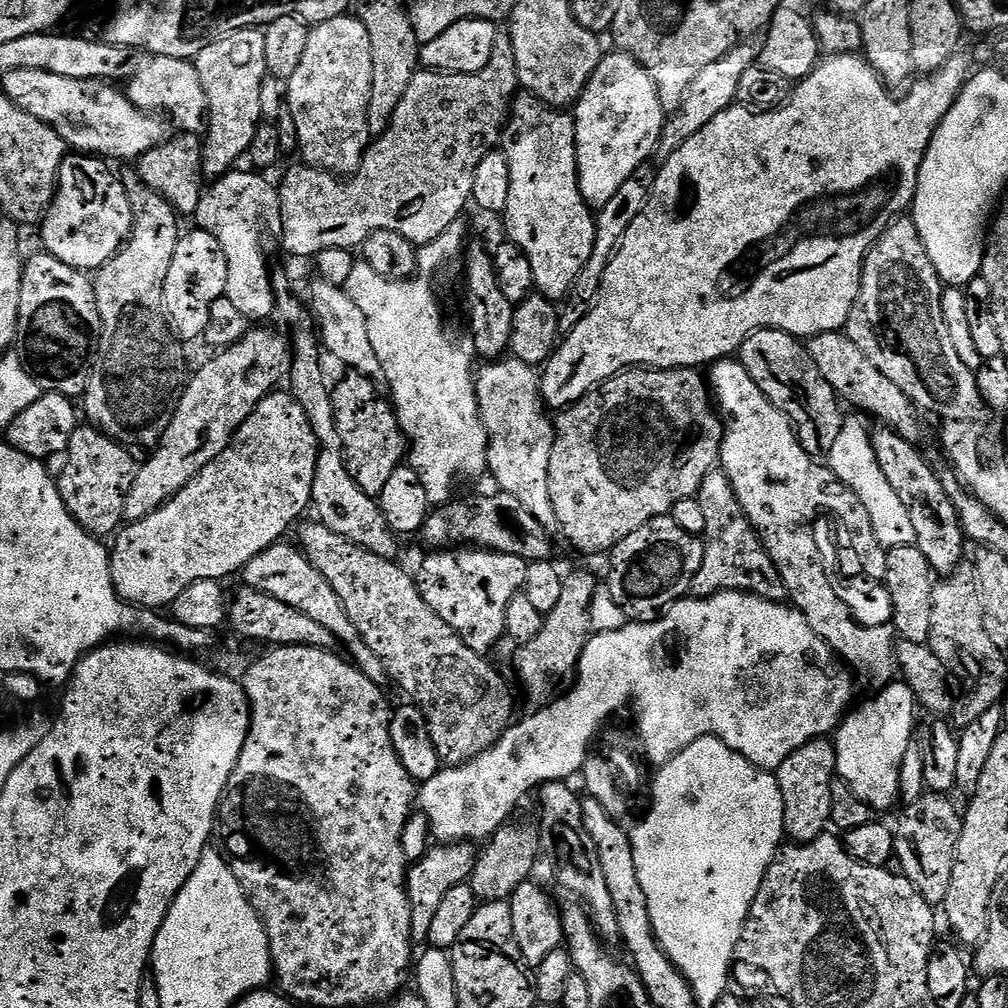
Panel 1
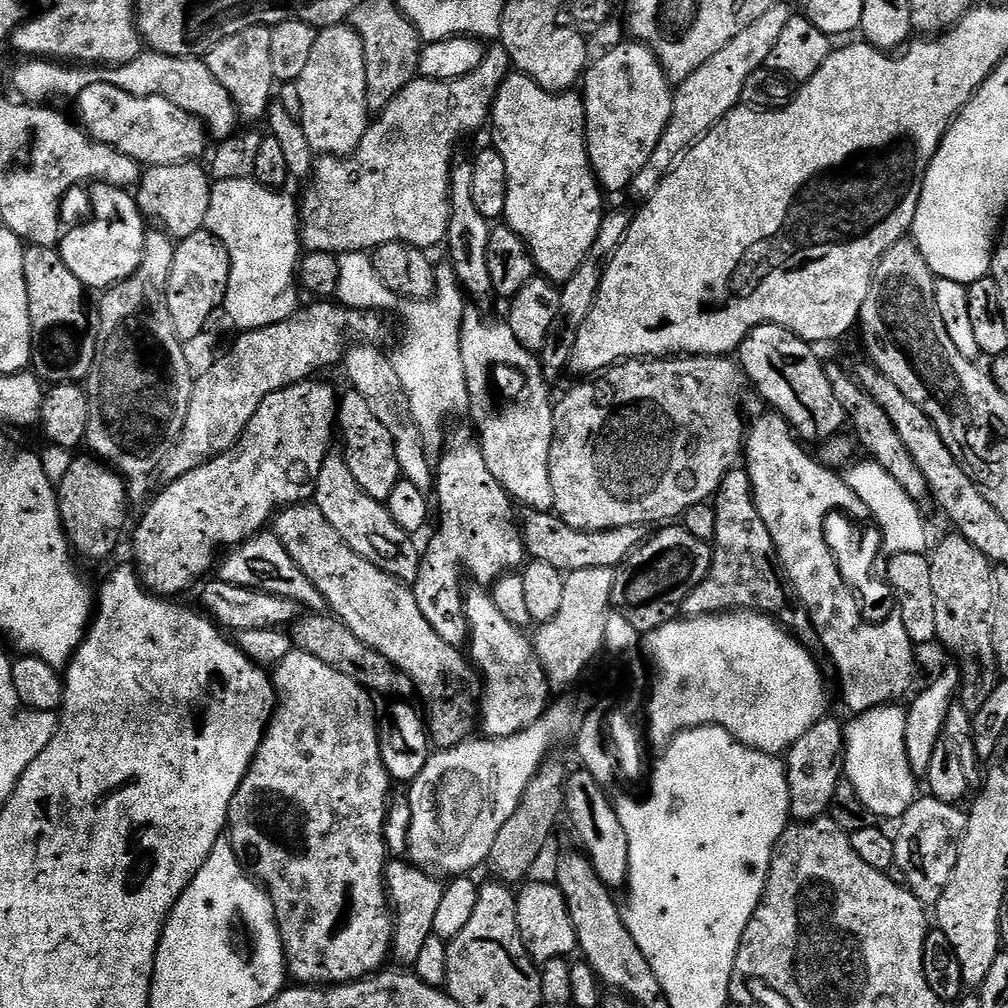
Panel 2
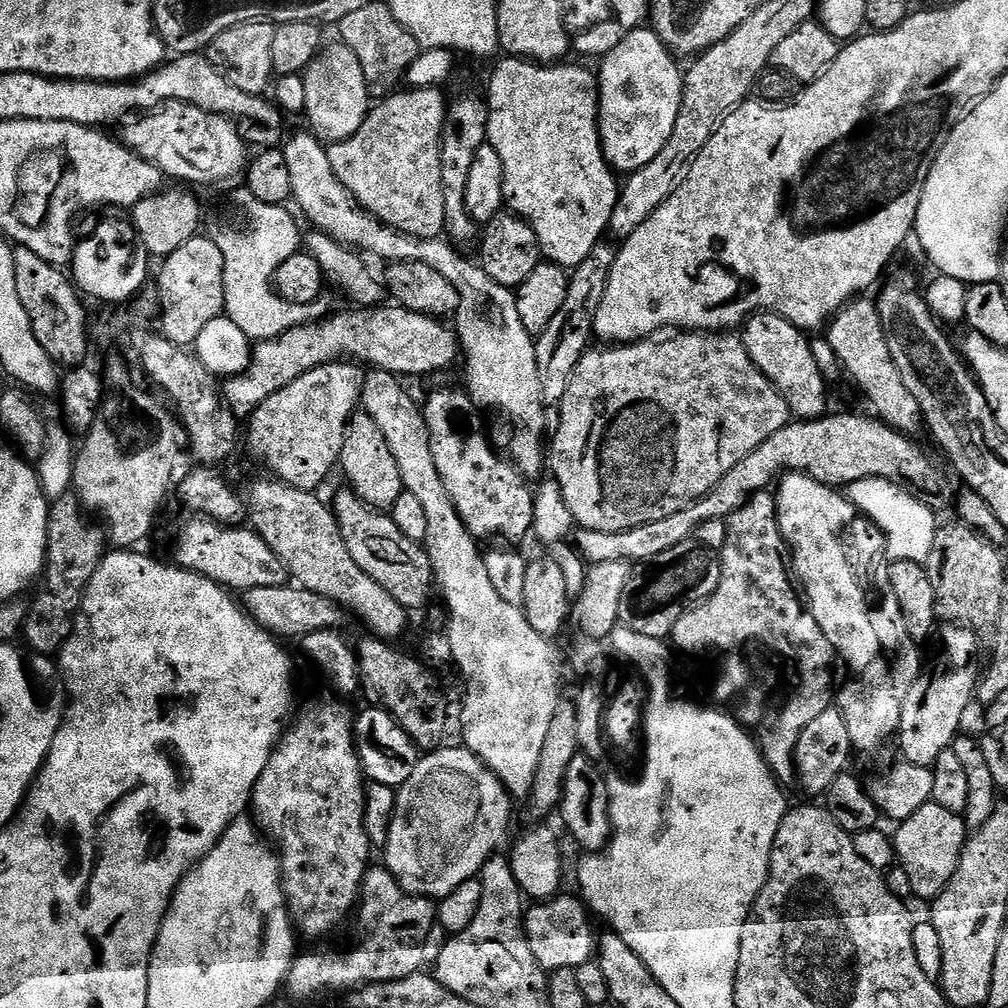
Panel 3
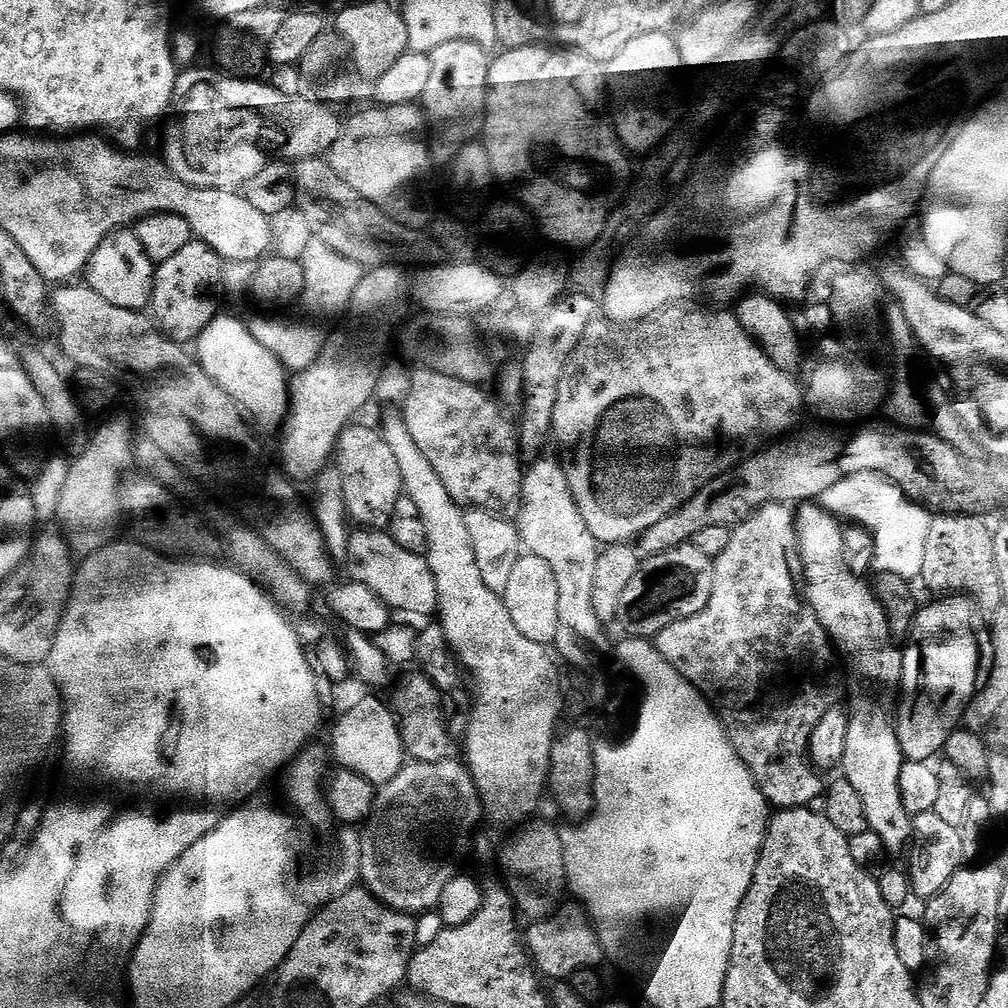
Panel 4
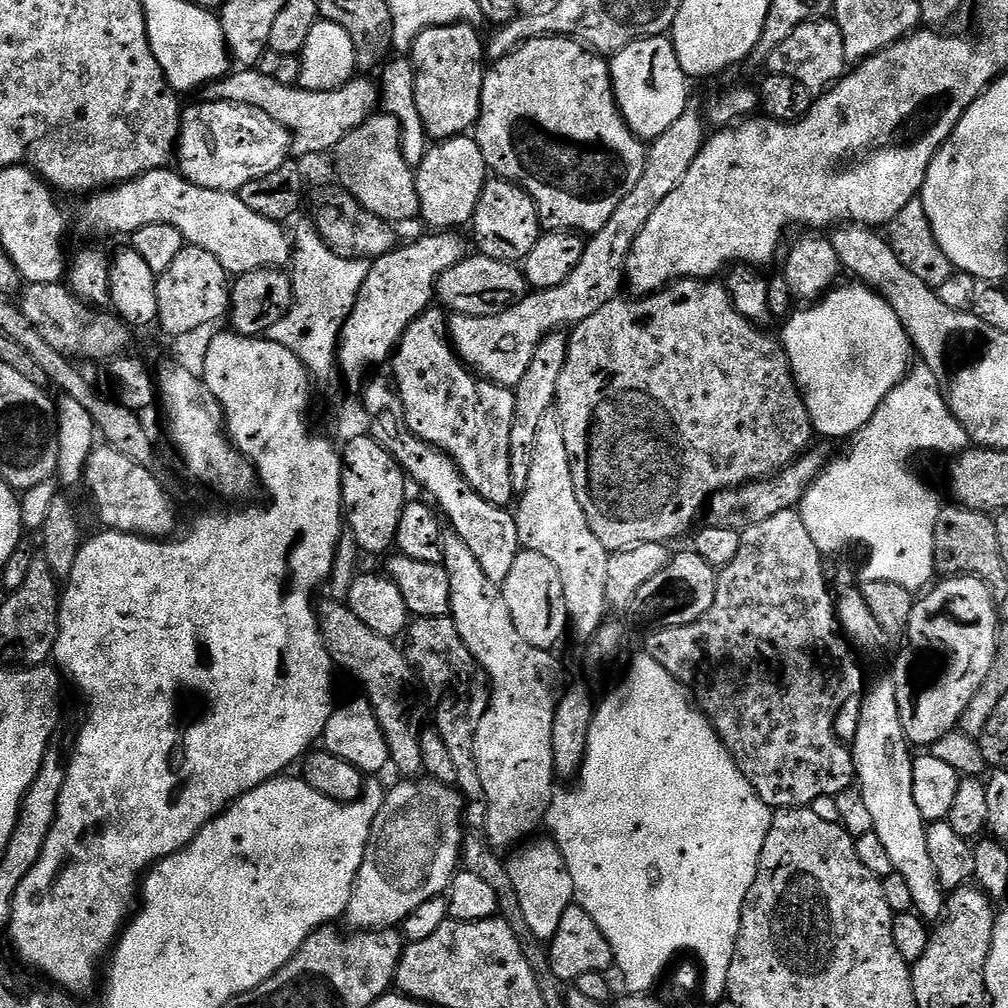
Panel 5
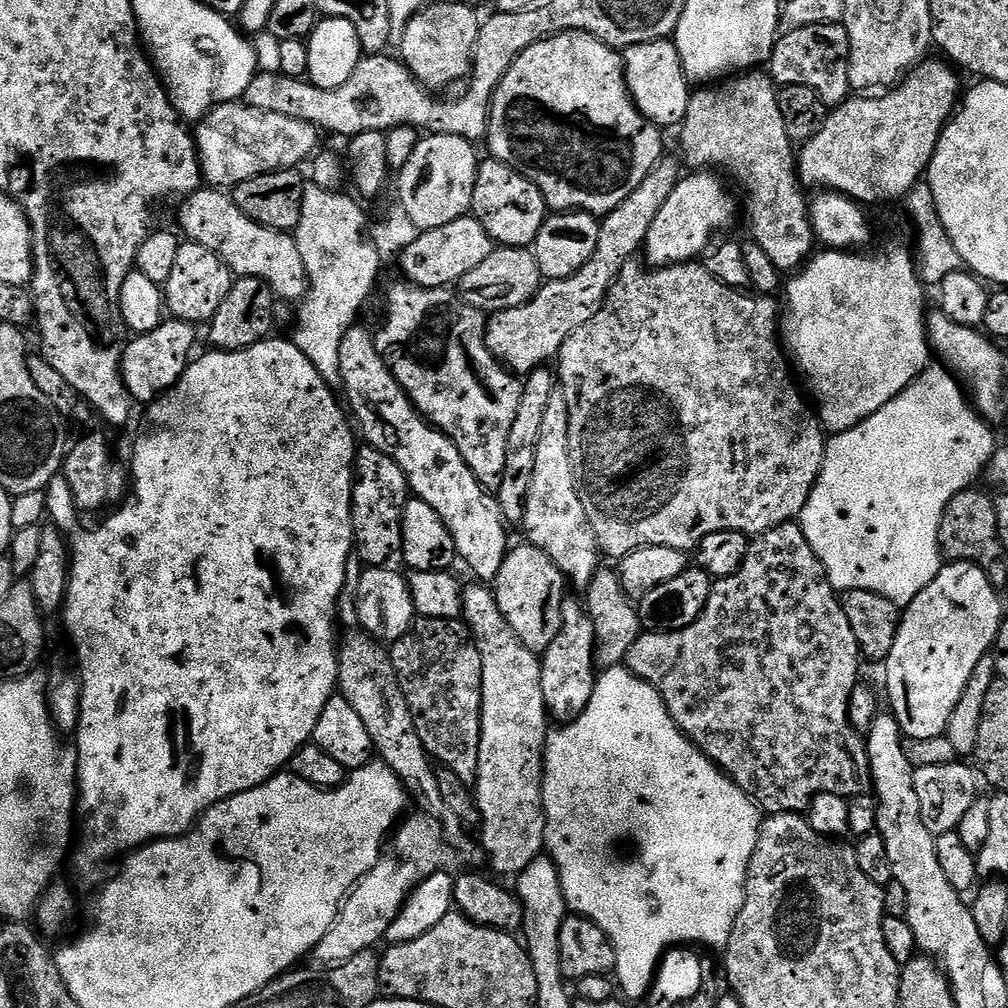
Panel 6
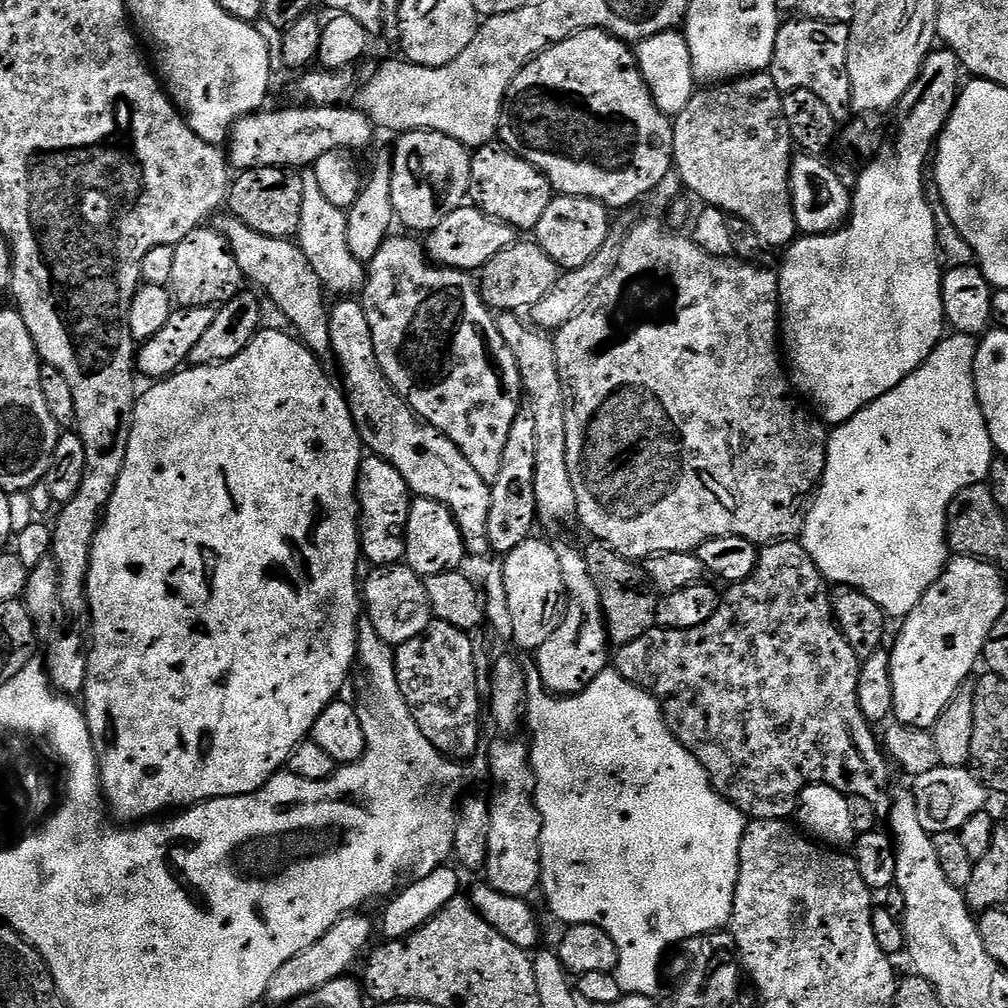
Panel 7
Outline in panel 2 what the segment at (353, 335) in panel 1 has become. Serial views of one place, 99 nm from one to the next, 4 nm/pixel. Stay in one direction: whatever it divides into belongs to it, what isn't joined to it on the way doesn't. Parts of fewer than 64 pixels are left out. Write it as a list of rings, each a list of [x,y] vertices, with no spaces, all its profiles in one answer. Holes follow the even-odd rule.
[[[380,346],[352,347],[345,351],[342,361],[342,369],[344,368],[349,382],[352,383],[349,385],[358,394],[362,394],[362,398],[366,398],[366,406],[370,406],[378,422],[382,422],[382,426],[390,430],[401,477],[414,482],[418,490],[431,493],[434,488],[434,464],[433,461],[428,461],[429,453],[424,447],[422,433],[412,417],[410,398],[406,398],[406,390],[402,390],[402,381],[398,378],[398,370],[394,370],[391,355],[387,351],[384,353]]]

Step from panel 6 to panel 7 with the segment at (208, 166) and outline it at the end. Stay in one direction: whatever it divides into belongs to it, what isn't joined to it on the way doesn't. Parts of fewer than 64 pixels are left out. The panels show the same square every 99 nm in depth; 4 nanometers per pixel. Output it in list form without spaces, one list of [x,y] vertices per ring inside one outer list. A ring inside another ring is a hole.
[[[355,106],[300,107],[304,108],[280,108],[277,112],[261,110],[237,120],[226,141],[229,165],[236,170],[286,167],[300,170],[312,166],[322,154],[339,148],[357,150],[372,140],[372,120]]]

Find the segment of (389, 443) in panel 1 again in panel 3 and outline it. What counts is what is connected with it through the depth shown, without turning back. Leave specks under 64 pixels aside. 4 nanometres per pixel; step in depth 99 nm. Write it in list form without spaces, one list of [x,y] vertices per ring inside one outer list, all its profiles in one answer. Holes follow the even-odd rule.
[[[362,410],[353,412],[348,419],[339,467],[344,468],[344,476],[348,479],[347,487],[356,493],[359,500],[372,508],[390,510],[405,492],[402,474],[398,474],[398,462],[394,462],[394,454],[390,454],[390,446],[386,446],[386,438],[382,438],[378,422],[374,422],[374,418],[370,418],[370,414]]]

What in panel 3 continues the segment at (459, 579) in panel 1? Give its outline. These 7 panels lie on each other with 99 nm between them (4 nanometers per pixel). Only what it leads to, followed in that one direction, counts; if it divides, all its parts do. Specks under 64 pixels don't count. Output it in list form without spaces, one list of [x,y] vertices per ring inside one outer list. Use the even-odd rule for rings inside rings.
[[[440,388],[437,392],[432,392],[428,396],[428,401],[423,401],[422,411],[424,413],[424,422],[426,424],[426,430],[428,431],[428,445],[430,446],[430,454],[434,456],[434,466],[438,466],[438,478],[442,478],[442,486],[446,486],[446,494],[450,496],[450,502],[454,504],[458,514],[464,526],[472,537],[475,537],[477,541],[483,542],[483,540],[492,540],[497,536],[497,541],[500,542],[516,542],[512,540],[520,540],[524,535],[533,531],[533,520],[535,518],[535,504],[533,502],[533,489],[528,489],[525,479],[516,471],[512,466],[512,461],[505,458],[494,447],[493,441],[484,437],[484,428],[479,424],[477,419],[478,413],[476,408],[472,404],[471,398],[469,398],[467,391],[461,390],[460,392],[456,388]]]

